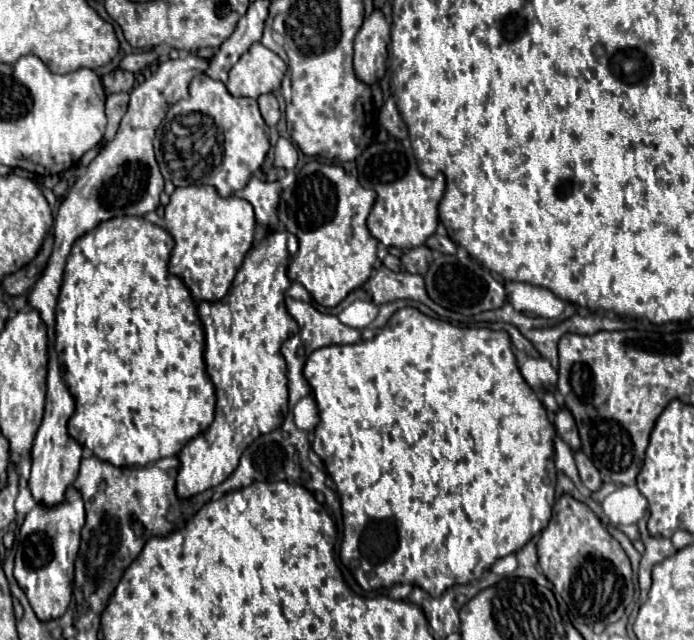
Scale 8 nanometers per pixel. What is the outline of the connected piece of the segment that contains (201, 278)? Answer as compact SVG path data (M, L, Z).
M179 186L165 206L165 224L175 240L169 272L181 276L195 300L221 300L253 244L255 214L247 200L221 198L211 186Z

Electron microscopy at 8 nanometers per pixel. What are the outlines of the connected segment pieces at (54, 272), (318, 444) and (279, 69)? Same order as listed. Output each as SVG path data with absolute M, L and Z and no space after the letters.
M189 54L185 58L167 60L157 68L157 72L145 80L141 86L131 90L129 110L121 120L121 126L117 130L117 136L103 146L103 150L97 154L97 158L89 164L87 172L77 178L73 188L67 192L65 200L59 206L57 220L55 220L55 246L53 254L49 258L49 264L39 278L39 282L33 286L29 302L33 308L39 310L43 322L47 324L49 340L53 342L53 326L55 326L55 306L57 296L63 282L63 268L67 264L67 256L71 252L71 246L77 238L85 236L87 232L95 230L103 220L111 220L115 216L145 216L151 210L157 210L159 206L159 194L163 192L163 176L159 172L155 154L153 154L153 136L167 114L167 110L181 98L187 98L187 86L193 76L205 72L209 68L207 58L199 58L195 54Z
M405 306L397 310L385 324L385 328L371 340L315 350L307 358L303 374L313 388L313 396L317 400L321 416L321 422L315 428L313 450L323 460L341 498L345 524L341 562L353 572L363 590L391 588L393 584L415 584L429 592L433 598L439 598L447 588L455 584L469 584L473 580L479 580L495 560L521 550L535 534L539 534L547 526L551 508L555 504L555 426L549 422L543 402L523 380L515 354L511 350L509 334L505 330L459 328L449 322L429 318L411 306Z
M255 42L229 70L227 90L233 96L259 98L281 86L285 70L285 62L275 52L265 48L261 42Z

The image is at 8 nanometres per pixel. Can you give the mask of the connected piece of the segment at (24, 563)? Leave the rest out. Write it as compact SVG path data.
M69 488L59 506L45 508L37 504L21 526L19 548L15 554L15 578L41 622L63 616L71 603L71 582L83 524L85 508L81 494L75 488Z

